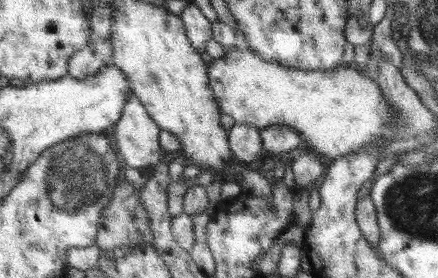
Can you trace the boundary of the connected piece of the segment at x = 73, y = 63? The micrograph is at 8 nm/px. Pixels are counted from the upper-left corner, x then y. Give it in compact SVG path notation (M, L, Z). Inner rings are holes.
M109 39L102 42L90 41L84 48L78 50L67 62L70 77L77 80L87 80L112 60L112 42Z

